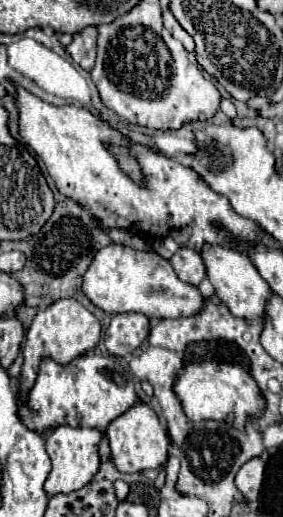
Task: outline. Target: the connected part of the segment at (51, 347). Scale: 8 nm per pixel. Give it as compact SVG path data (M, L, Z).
M61 298L41 310L35 318L33 324L27 330L27 340L23 346L23 368L21 368L21 392L27 394L27 390L33 386L35 376L37 376L37 366L43 356L53 358L59 364L69 364L73 358L93 350L101 338L101 324L99 320L77 300L73 298Z

